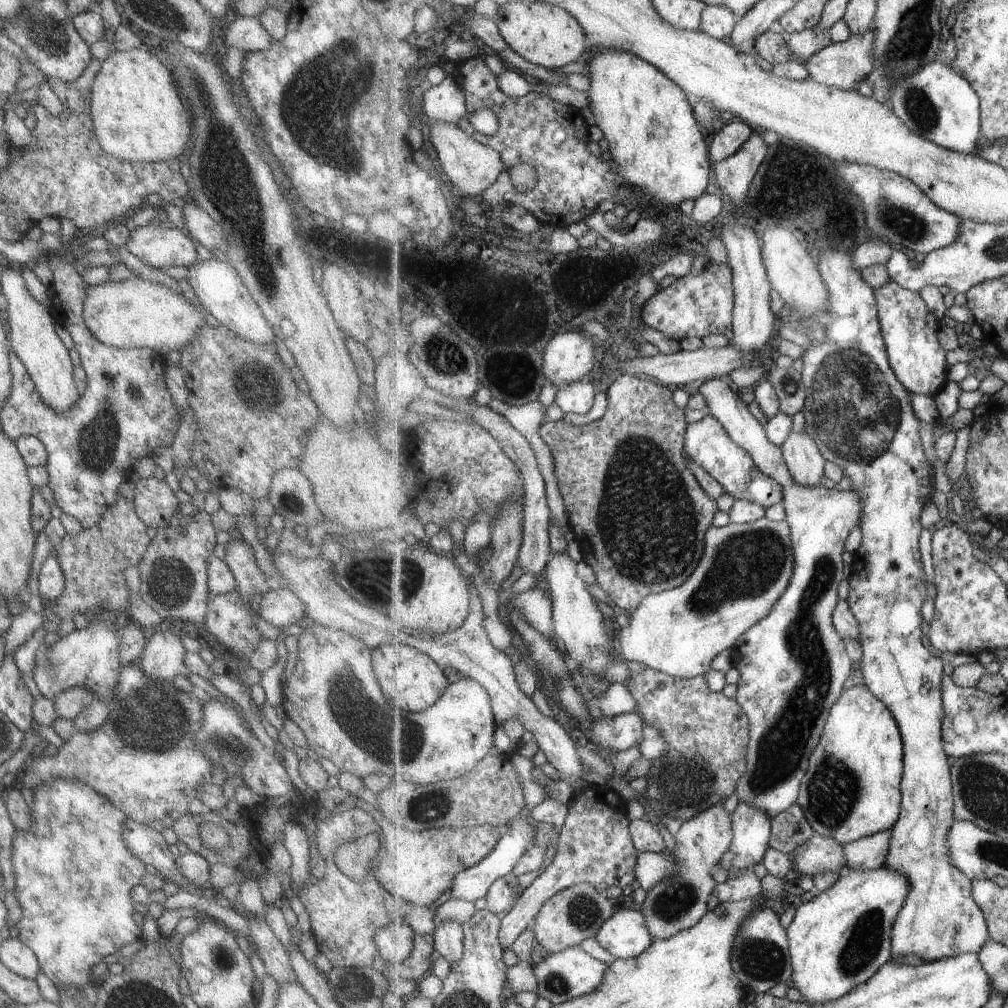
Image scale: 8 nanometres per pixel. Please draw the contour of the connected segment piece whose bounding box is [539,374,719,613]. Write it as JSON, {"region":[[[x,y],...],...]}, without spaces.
{"region":[[[623,374],[611,383],[607,394],[607,409],[605,414],[596,421],[576,427],[563,419],[560,421],[546,422],[541,425],[539,434],[542,440],[551,448],[553,462],[555,463],[555,474],[557,475],[560,489],[569,513],[571,528],[576,534],[576,540],[582,546],[585,554],[585,561],[589,562],[595,576],[595,582],[606,592],[612,604],[632,613],[637,610],[641,601],[645,597],[668,591],[684,584],[700,564],[704,557],[704,548],[706,547],[706,534],[712,527],[713,518],[719,512],[719,506],[714,499],[705,494],[705,490],[699,486],[697,478],[688,465],[689,458],[686,456],[684,442],[688,429],[687,416],[685,408],[677,408],[671,400],[674,388],[665,386],[653,378],[644,376]]]}

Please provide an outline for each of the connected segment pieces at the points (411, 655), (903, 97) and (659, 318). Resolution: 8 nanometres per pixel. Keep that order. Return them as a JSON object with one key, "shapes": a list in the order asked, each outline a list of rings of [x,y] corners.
{"shapes":[[[[382,644],[370,649],[371,668],[385,702],[393,710],[418,713],[440,701],[448,689],[449,680],[436,659],[409,645]]],[[[936,60],[928,63],[913,76],[900,80],[892,89],[892,109],[916,135],[952,151],[977,154],[983,142],[981,99],[973,85],[957,74],[950,64]]],[[[709,262],[699,276],[679,277],[665,290],[659,290],[642,307],[642,322],[662,334],[679,341],[709,334],[730,336],[734,326],[734,282],[729,264]]]]}

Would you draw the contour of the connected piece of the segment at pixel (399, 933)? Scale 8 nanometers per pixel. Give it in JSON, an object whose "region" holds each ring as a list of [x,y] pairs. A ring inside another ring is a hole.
{"region":[[[393,923],[377,929],[374,943],[387,962],[403,962],[413,950],[414,930],[403,923]]]}

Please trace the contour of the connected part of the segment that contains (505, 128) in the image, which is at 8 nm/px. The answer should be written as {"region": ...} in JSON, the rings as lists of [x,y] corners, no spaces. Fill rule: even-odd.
{"region":[[[479,56],[471,57],[461,62],[453,74],[456,75],[456,81],[464,88],[469,114],[476,113],[480,109],[489,109],[499,117],[499,122],[501,123],[501,127],[494,135],[484,135],[477,132],[469,118],[469,114],[467,117],[462,118],[461,123],[457,124],[475,140],[481,141],[484,145],[500,152],[505,164],[505,170],[501,173],[497,182],[482,194],[481,201],[486,202],[493,209],[499,209],[506,204],[519,205],[532,212],[535,218],[538,218],[547,226],[551,224],[566,226],[585,220],[587,216],[591,216],[595,210],[598,210],[597,206],[603,200],[615,198],[613,190],[615,190],[615,184],[619,182],[620,176],[615,172],[611,172],[610,164],[607,164],[607,160],[603,162],[601,156],[598,157],[589,152],[587,144],[589,144],[590,126],[585,122],[581,110],[574,106],[557,102],[545,94],[534,93],[533,91],[522,97],[512,97],[505,94],[505,91],[500,87],[498,76],[491,71],[491,66],[489,66],[486,58]],[[523,163],[532,164],[540,178],[537,186],[526,193],[519,192],[515,188],[513,181],[510,179],[509,171],[514,166]]]}

